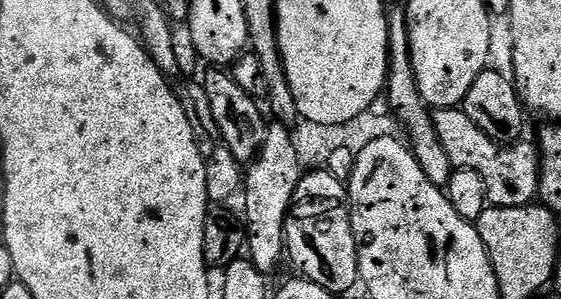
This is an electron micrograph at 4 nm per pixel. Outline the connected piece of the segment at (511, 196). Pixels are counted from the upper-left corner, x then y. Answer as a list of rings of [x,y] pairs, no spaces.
[[[460,107],[453,109],[435,109],[434,127],[440,143],[444,143],[444,151],[448,151],[448,159],[452,159],[455,169],[476,171],[486,184],[486,200],[494,207],[520,207],[529,205],[537,198],[538,180],[542,170],[542,162],[537,144],[523,139],[512,145],[497,145]]]

